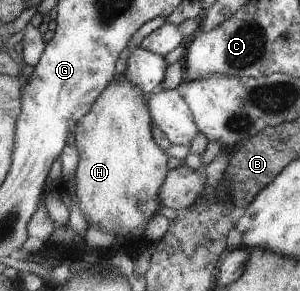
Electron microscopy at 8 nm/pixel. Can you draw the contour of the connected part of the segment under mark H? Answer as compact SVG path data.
M126 77L120 82L114 80L96 101L92 111L81 119L73 131L80 151L80 162L76 169L76 201L89 227L108 233L116 240L111 247L104 249L108 254L125 251L131 247L137 250L147 245L149 241L146 239L146 232L149 222L157 215L162 205L160 191L168 179L169 157L153 135L153 119L146 95Z

